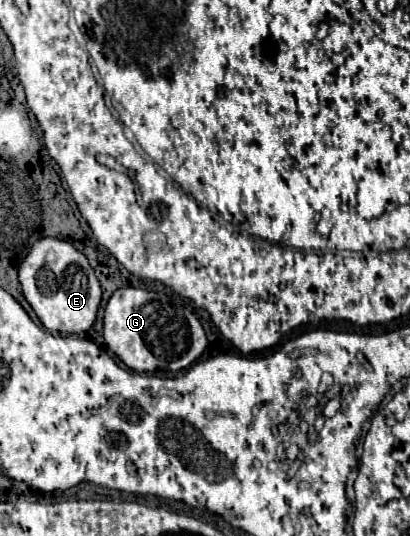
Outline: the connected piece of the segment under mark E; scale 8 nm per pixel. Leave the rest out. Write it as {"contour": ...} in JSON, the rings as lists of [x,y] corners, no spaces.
{"contour":[[[53,237],[39,239],[19,267],[19,281],[27,303],[51,333],[77,335],[93,327],[101,303],[101,287],[87,257],[71,243]]]}

